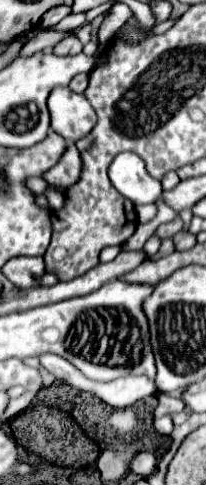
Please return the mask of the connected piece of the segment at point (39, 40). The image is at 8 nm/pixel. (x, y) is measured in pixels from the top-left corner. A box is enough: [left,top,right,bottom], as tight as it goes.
[22,29,72,57]

